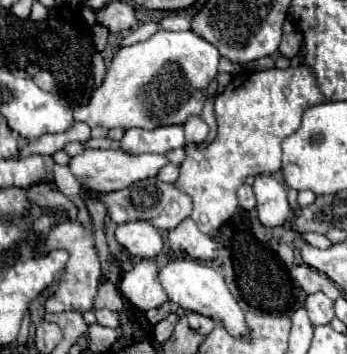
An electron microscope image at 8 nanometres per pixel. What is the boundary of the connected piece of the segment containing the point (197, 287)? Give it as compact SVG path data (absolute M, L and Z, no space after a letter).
M194 258L170 260L166 266L160 268L160 282L162 282L162 288L166 290L168 298L172 302L176 302L178 306L182 306L184 310L198 312L202 316L214 318L234 338L246 338L250 334L244 312L238 306L238 302L234 300L234 296L230 294L224 278L214 268L210 268L206 262L200 262L200 260L194 260Z

